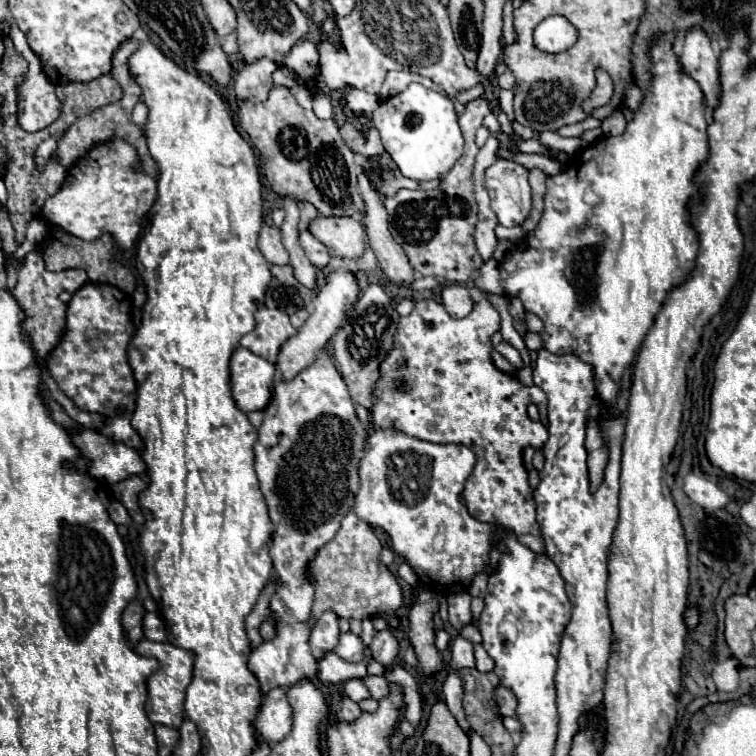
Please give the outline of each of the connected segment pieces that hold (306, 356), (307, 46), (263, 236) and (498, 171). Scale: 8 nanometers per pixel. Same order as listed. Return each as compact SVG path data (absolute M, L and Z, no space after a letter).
M331 271L325 275L323 285L319 285L319 289L317 289L309 319L297 331L297 335L291 337L281 347L281 351L277 355L277 371L283 375L283 379L293 379L297 373L301 373L307 365L313 363L315 353L329 343L329 339L339 329L341 321L347 317L347 313L353 307L353 303L357 301L357 297L359 297L359 287L357 287L357 279L355 279L353 271Z
M299 41L291 47L291 51L285 55L281 65L295 71L299 83L307 89L315 89L317 77L319 77L319 51L317 45L311 41Z
M263 225L259 233L259 251L271 265L289 265L289 253L281 243L281 233L275 227Z
M499 159L485 171L491 209L505 227L521 225L531 209L531 189L527 169L515 161Z

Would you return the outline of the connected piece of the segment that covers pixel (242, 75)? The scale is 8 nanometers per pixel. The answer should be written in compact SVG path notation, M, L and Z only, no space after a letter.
M257 59L257 63L247 63L235 77L235 93L239 99L265 101L273 89L273 71L277 63L271 59Z

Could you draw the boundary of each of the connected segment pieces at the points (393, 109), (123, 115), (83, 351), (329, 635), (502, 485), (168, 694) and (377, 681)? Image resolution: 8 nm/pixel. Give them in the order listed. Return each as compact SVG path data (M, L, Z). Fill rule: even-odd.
M411 83L403 93L381 101L371 113L371 119L373 127L381 133L385 151L409 179L439 179L449 173L463 153L463 135L453 101L435 89L423 87L421 83Z
M123 77L123 87L125 87L125 95L121 101L117 103L111 103L111 105L105 105L105 107L99 107L97 111L91 111L89 115L83 115L81 119L77 119L69 131L61 137L59 141L59 147L57 147L57 157L59 161L69 169L79 157L83 157L91 145L97 145L101 141L107 141L111 139L113 135L119 135L123 137L125 141L129 141L131 145L137 147L139 151L139 157L141 157L141 163L139 163L139 169L145 171L149 177L153 177L157 181L157 163L153 163L153 157L149 155L149 149L147 149L147 143L145 143L145 131L141 125L135 125L131 121L131 111L135 107L135 103L139 101L141 97L141 87L137 87L137 83L133 83L133 77Z
M85 283L67 307L67 327L61 343L49 355L49 373L57 381L59 389L75 401L79 409L107 415L107 425L101 433L127 447L145 447L141 435L131 427L131 415L135 411L137 383L133 379L133 369L127 359L129 339L135 335L135 325L131 321L131 299L121 289L107 283ZM123 405L127 411L115 415L115 409Z
M335 613L321 615L321 619L317 621L315 629L311 631L311 639L309 639L313 657L317 661L323 659L327 653L335 651L337 635L339 635L339 617Z
M469 289L475 299L475 309L465 319L453 319L445 307L433 299L417 301L413 313L399 321L395 335L395 347L381 363L381 379L375 391L375 405L371 409L371 419L375 427L397 429L405 435L431 441L431 443L461 443L467 445L475 457L475 469L465 483L465 505L469 513L479 521L493 521L505 531L513 531L525 547L535 553L545 551L545 543L535 519L537 505L533 501L533 491L527 483L527 469L523 465L525 447L543 447L549 431L541 421L531 421L527 415L527 405L535 403L539 411L547 411L545 393L539 387L525 387L515 375L503 373L493 365L491 359L491 335L499 331L499 313L485 299L481 289Z
M143 639L135 647L135 651L139 655L145 655L145 657L155 657L161 663L159 671L153 673L147 679L147 689L149 689L149 699L147 699L147 705L145 705L147 717L153 723L161 723L161 725L179 729L179 725L185 719L185 707L183 707L185 689L187 689L187 685L191 683L191 677L193 677L193 653L185 651L181 647L175 647L171 643L155 643L155 641L149 641L149 639Z
M367 675L365 679L363 679L363 683L365 683L365 687L367 687L367 691L371 693L371 697L373 699L383 699L387 693L389 693L389 681L385 679L385 677L375 677L375 675Z

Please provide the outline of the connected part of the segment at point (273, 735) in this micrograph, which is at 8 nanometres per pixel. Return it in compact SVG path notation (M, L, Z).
M275 687L273 691L267 693L267 697L257 713L255 727L267 743L277 743L285 735L289 735L291 725L293 725L293 709L287 701L285 689Z

